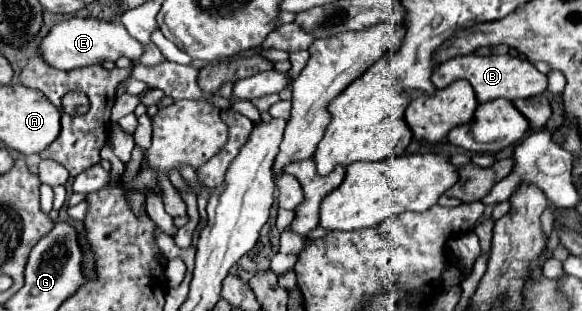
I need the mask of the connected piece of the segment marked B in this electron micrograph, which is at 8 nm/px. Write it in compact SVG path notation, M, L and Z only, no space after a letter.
M478 54L458 56L458 58L442 62L434 70L430 80L436 88L446 88L460 78L464 78L472 84L478 102L488 102L488 100L494 100L494 98L506 98L506 100L530 98L534 94L542 94L548 86L546 74L538 72L532 62L522 60L520 56L510 56L510 54L502 54L502 56L478 56Z

